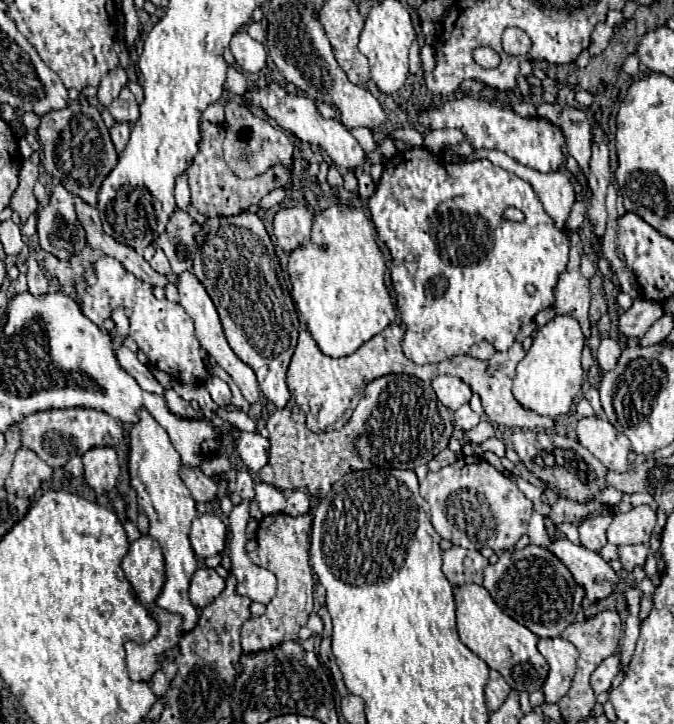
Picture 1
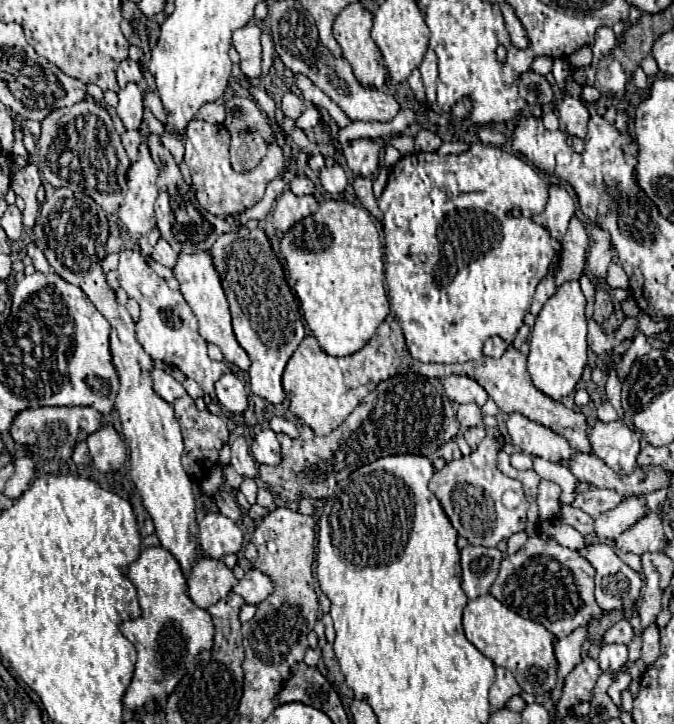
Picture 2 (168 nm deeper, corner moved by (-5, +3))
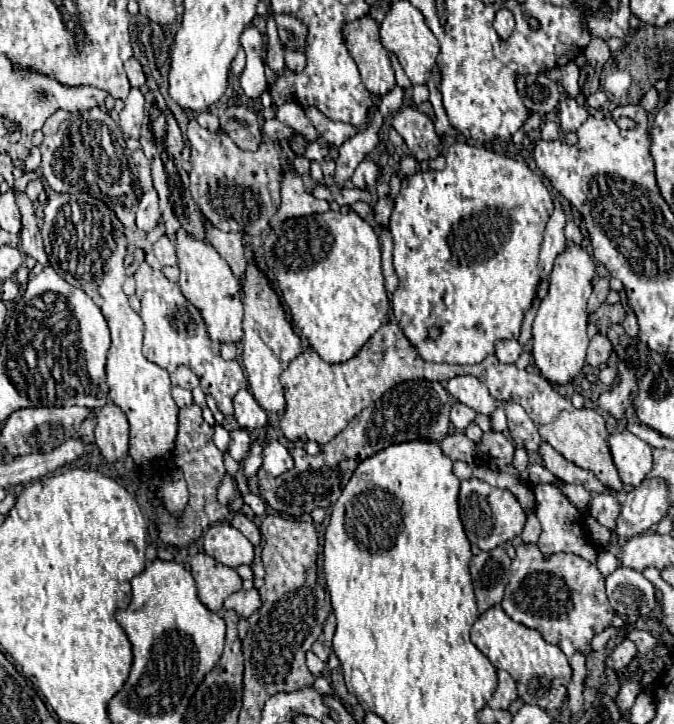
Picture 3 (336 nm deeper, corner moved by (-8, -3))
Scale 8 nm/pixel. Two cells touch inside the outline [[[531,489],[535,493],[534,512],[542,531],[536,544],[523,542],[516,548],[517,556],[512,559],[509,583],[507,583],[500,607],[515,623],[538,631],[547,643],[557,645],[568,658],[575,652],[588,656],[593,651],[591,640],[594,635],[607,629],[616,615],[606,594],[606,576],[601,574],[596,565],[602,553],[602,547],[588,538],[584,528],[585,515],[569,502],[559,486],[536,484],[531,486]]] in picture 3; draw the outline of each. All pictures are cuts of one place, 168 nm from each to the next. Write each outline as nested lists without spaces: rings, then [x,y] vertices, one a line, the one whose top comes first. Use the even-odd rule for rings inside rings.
[[[536,484],[531,486],[531,489],[535,493],[534,512],[542,529],[539,540],[536,541],[541,553],[547,556],[553,553],[568,552],[579,555],[591,563],[596,563],[602,553],[602,547],[597,546],[588,538],[584,528],[585,515],[569,502],[567,496],[556,484]]]
[[[521,543],[516,548],[516,553],[517,556],[512,559],[510,565],[509,583],[507,583],[500,607],[515,623],[538,631],[547,643],[557,645],[568,658],[575,652],[588,656],[593,651],[591,640],[594,635],[607,629],[616,615],[606,594],[606,576],[601,574],[596,563],[586,561],[579,555],[559,552],[546,556],[534,543]]]

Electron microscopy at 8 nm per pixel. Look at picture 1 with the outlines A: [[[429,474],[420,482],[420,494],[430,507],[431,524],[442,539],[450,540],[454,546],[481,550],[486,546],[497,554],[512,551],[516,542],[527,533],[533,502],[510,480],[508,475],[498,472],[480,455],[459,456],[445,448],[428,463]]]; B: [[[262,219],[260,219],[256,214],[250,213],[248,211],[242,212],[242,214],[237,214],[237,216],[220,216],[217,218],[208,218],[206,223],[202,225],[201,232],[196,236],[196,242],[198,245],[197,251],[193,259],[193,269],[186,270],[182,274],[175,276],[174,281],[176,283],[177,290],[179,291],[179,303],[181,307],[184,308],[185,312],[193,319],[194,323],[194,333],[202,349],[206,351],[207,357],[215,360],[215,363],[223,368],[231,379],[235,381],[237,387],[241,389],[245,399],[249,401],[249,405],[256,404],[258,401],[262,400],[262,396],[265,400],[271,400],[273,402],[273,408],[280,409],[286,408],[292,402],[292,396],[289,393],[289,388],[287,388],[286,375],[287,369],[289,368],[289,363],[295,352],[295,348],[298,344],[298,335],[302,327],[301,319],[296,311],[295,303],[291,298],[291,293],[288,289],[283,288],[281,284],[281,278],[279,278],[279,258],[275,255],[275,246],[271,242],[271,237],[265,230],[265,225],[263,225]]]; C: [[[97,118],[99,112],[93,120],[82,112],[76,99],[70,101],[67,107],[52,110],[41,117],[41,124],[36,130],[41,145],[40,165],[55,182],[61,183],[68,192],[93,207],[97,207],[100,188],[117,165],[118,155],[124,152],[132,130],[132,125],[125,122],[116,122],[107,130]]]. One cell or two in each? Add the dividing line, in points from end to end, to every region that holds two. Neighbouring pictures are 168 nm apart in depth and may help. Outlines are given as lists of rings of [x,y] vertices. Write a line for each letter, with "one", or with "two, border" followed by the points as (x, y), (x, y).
A: two, border (460, 456), (448, 465), (444, 465), (435, 471), (429, 471)
B: two, border (192, 270), (192, 273), (204, 286), (216, 309), (228, 346), (252, 370), (261, 396)
C: two, border (110, 129), (110, 140), (118, 154)

